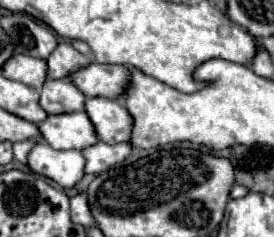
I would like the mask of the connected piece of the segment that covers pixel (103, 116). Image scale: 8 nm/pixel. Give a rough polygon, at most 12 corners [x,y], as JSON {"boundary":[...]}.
{"boundary":[[86,99],[100,141],[132,139],[134,119],[118,99]]}

